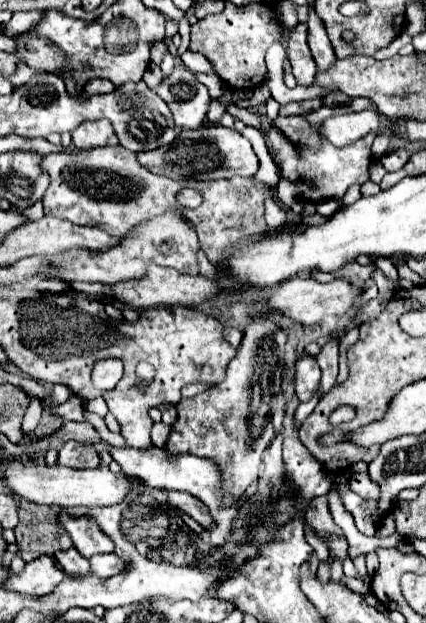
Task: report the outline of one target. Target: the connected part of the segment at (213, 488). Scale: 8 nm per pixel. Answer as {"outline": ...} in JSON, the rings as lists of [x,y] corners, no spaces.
{"outline":[[[110,447],[110,453],[114,457],[114,461],[120,463],[122,471],[134,479],[140,479],[144,481],[146,485],[150,487],[166,487],[166,489],[178,489],[178,491],[188,491],[192,493],[194,497],[202,499],[202,503],[208,505],[212,517],[214,517],[214,529],[208,529],[210,531],[210,545],[212,547],[218,547],[226,541],[228,537],[228,531],[232,529],[232,521],[236,519],[236,509],[240,505],[240,501],[236,499],[230,499],[222,493],[222,477],[218,473],[218,467],[208,461],[208,459],[202,459],[202,457],[196,457],[196,455],[176,455],[176,457],[170,457],[166,449],[158,449],[158,447],[150,447],[150,449],[132,449],[132,447],[124,447],[124,449],[116,449],[116,447]]]}

